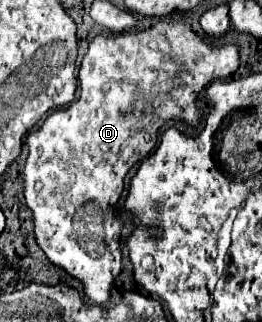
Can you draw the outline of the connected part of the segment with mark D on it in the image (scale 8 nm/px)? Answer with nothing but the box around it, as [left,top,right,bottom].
[23,20,239,304]

